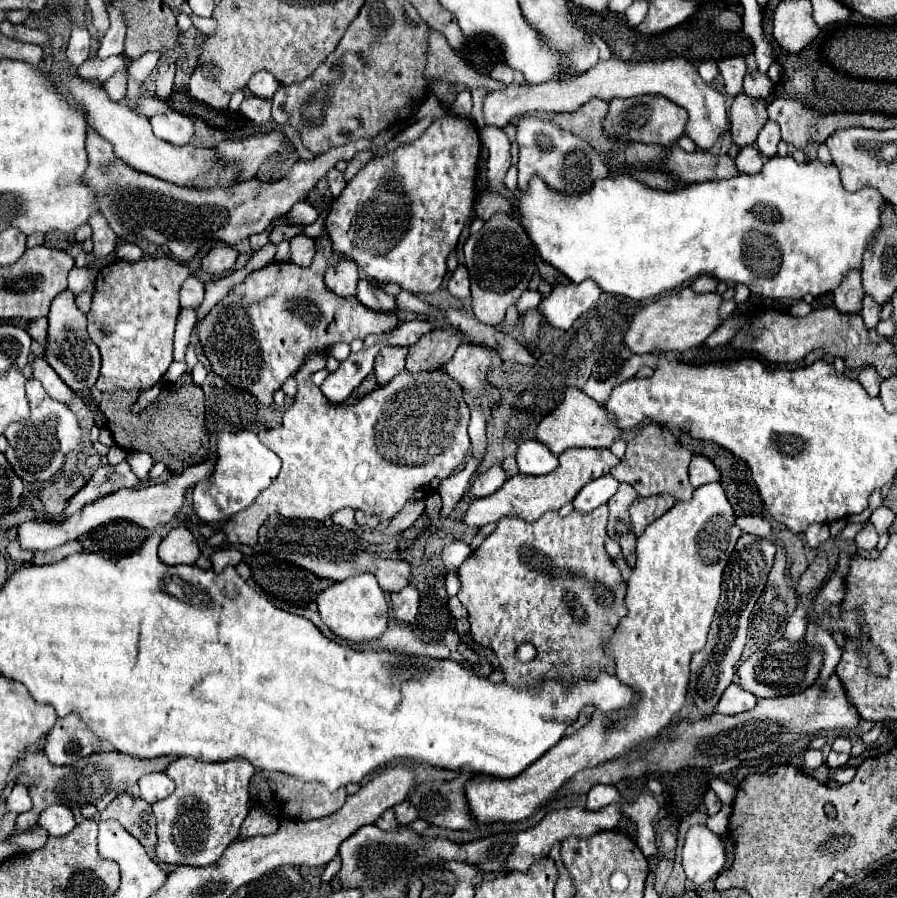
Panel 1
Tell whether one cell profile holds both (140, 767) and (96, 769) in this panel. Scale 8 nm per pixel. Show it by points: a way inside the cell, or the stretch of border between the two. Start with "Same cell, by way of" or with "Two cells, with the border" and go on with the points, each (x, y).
Same cell, by way of (118, 763)

